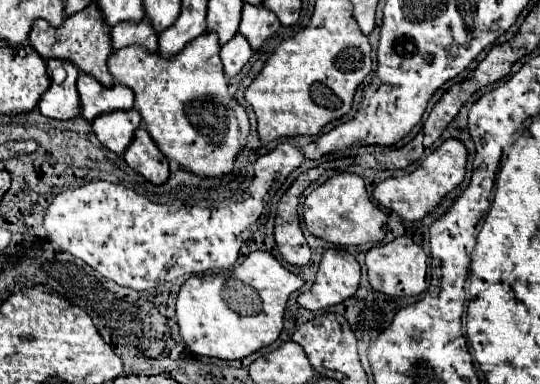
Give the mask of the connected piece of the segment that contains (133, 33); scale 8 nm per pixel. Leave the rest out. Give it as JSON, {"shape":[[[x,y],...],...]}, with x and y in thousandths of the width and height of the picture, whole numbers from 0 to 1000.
{"shape":[[[263,49],[259,60],[219,60],[219,70],[204,81],[204,107],[211,133],[237,117],[263,117],[278,138],[293,128],[293,91],[278,70],[278,60],[270,60],[270,49]]]}

